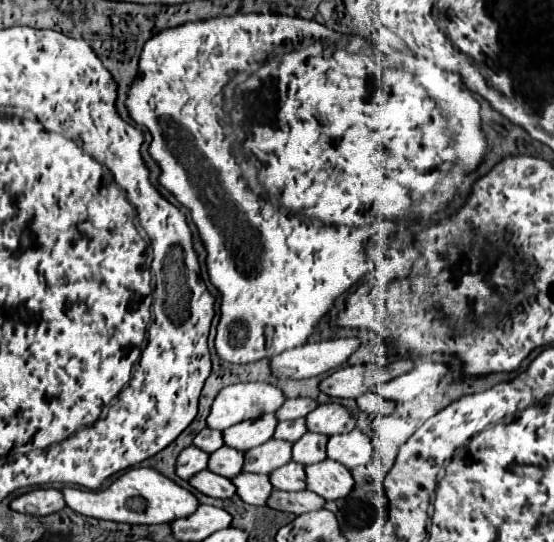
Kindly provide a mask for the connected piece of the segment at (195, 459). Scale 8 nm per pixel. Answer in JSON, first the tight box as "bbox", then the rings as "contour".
{"bbox":[177,447,209,479],"contour":[[[187,447],[181,451],[179,459],[177,459],[177,475],[181,479],[191,479],[195,473],[207,469],[209,463],[209,453],[199,451],[199,447]]]}

